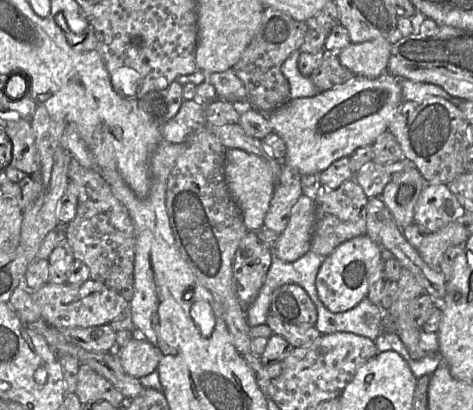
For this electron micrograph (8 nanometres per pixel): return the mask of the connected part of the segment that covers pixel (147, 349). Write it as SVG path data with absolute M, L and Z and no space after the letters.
M137 328L125 346L117 347L117 353L123 369L131 376L140 379L157 370L159 350L149 341L141 337Z

